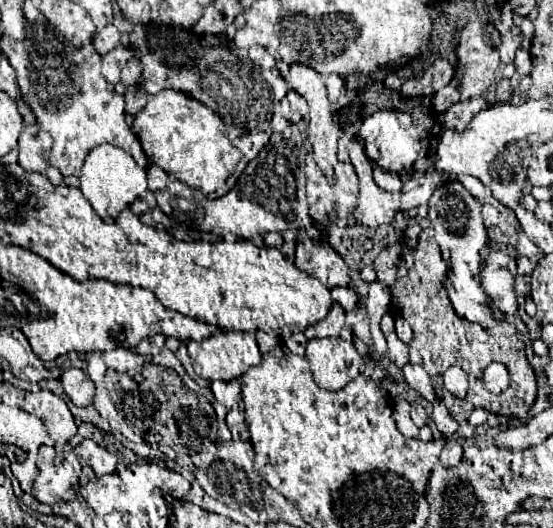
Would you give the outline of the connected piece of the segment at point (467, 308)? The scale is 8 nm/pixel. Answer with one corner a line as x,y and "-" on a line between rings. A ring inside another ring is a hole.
447,177
435,189
429,205
435,207
439,213
439,221
435,223
433,239
437,241
445,261
449,263
449,273
453,279
453,283
451,283
451,279
445,281
445,291
447,291
449,303
453,305
453,309
459,317
463,317
471,323
489,327
493,321
493,313
491,313
487,297
479,285
479,279
477,279
481,263
483,263
481,249
487,247
487,243
489,243
487,227
483,225
483,217
481,217
481,203
477,199
473,199
461,183
451,181

